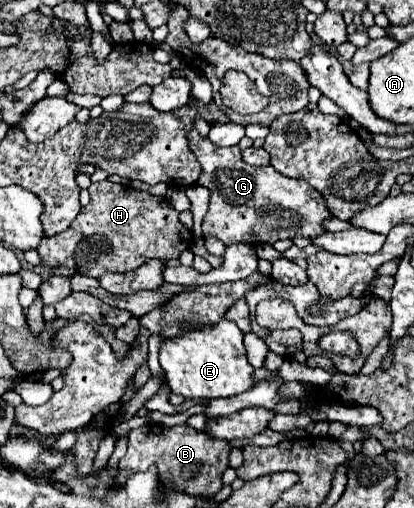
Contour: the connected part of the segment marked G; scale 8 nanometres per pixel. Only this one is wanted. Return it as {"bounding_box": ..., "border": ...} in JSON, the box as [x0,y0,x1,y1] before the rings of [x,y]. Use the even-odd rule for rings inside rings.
{"bounding_box":[189,129,333,247],"border":[[[191,129],[189,143],[201,163],[199,185],[211,191],[209,211],[203,223],[203,237],[221,239],[227,247],[233,243],[245,243],[259,247],[263,243],[273,245],[281,239],[295,237],[319,237],[325,233],[323,223],[333,219],[325,207],[323,195],[311,189],[307,181],[291,179],[281,175],[275,167],[255,167],[241,159],[241,149],[235,145],[233,151],[217,149],[209,139],[203,139],[197,129]]]}

